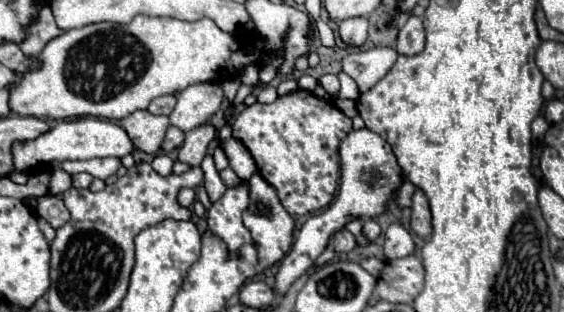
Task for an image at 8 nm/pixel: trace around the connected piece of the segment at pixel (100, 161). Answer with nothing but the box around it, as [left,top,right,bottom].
[61,158,121,180]

